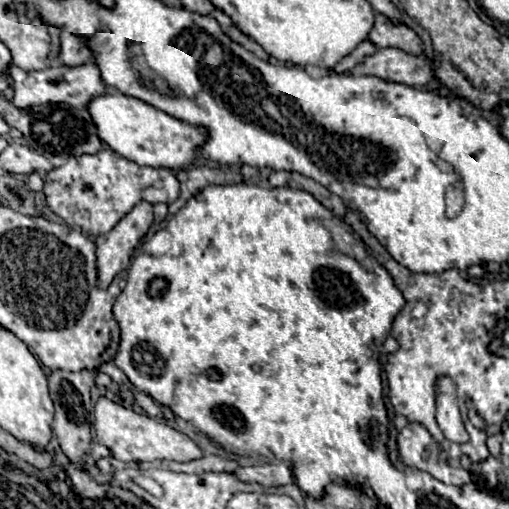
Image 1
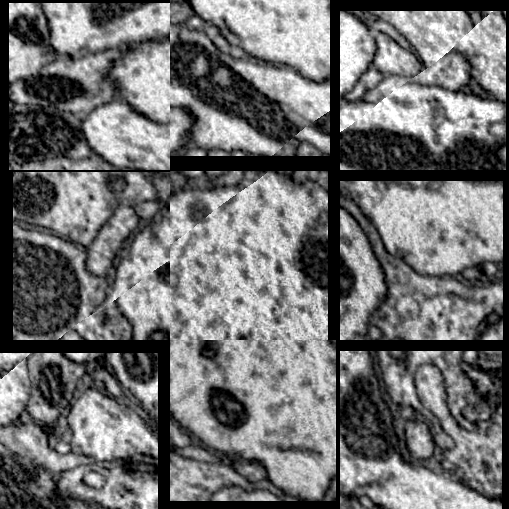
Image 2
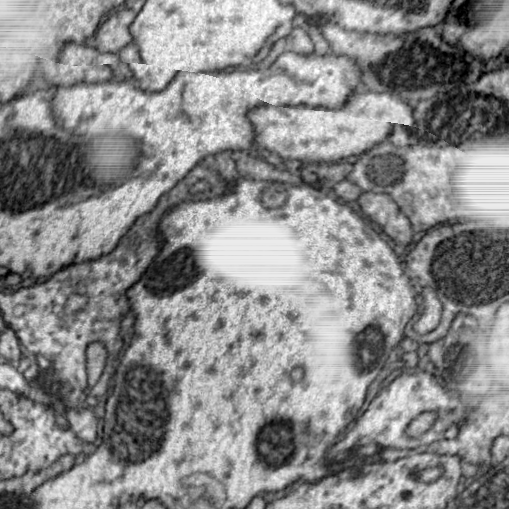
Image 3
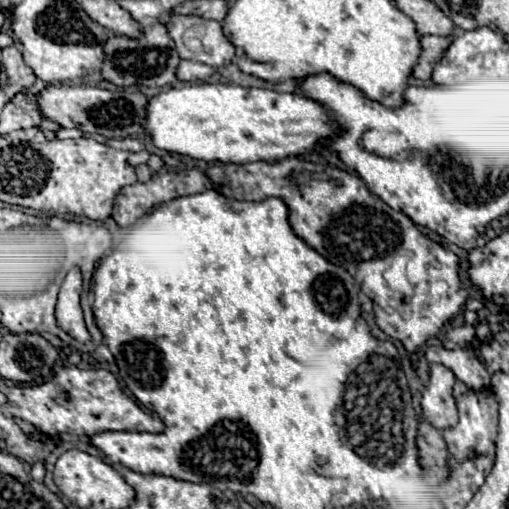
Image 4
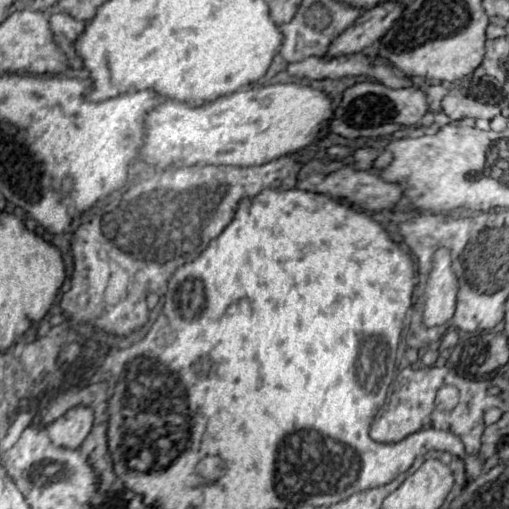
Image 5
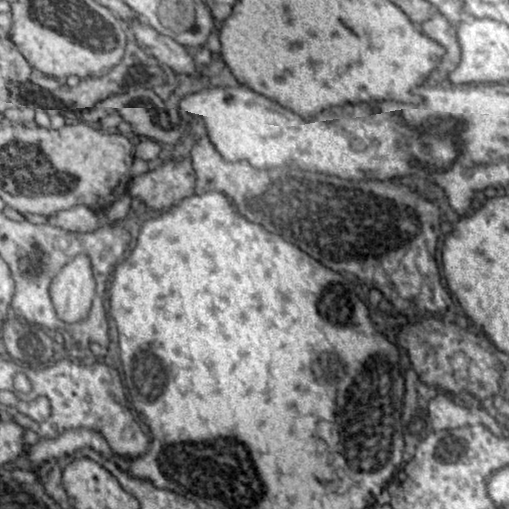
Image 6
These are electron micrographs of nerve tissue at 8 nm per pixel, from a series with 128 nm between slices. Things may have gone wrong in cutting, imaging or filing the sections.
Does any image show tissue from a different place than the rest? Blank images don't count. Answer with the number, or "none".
none

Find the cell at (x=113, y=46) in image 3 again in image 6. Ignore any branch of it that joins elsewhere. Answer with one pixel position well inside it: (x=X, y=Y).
(x=419, y=10)

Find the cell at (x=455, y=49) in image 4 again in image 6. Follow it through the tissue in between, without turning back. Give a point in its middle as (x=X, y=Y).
(x=491, y=53)

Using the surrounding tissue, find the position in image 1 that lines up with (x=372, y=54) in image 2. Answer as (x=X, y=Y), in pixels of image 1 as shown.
(x=375, y=25)

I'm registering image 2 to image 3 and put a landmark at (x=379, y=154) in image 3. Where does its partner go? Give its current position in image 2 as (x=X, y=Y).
(x=116, y=165)

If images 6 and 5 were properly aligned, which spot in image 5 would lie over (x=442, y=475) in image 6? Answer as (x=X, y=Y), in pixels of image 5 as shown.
(x=66, y=493)

